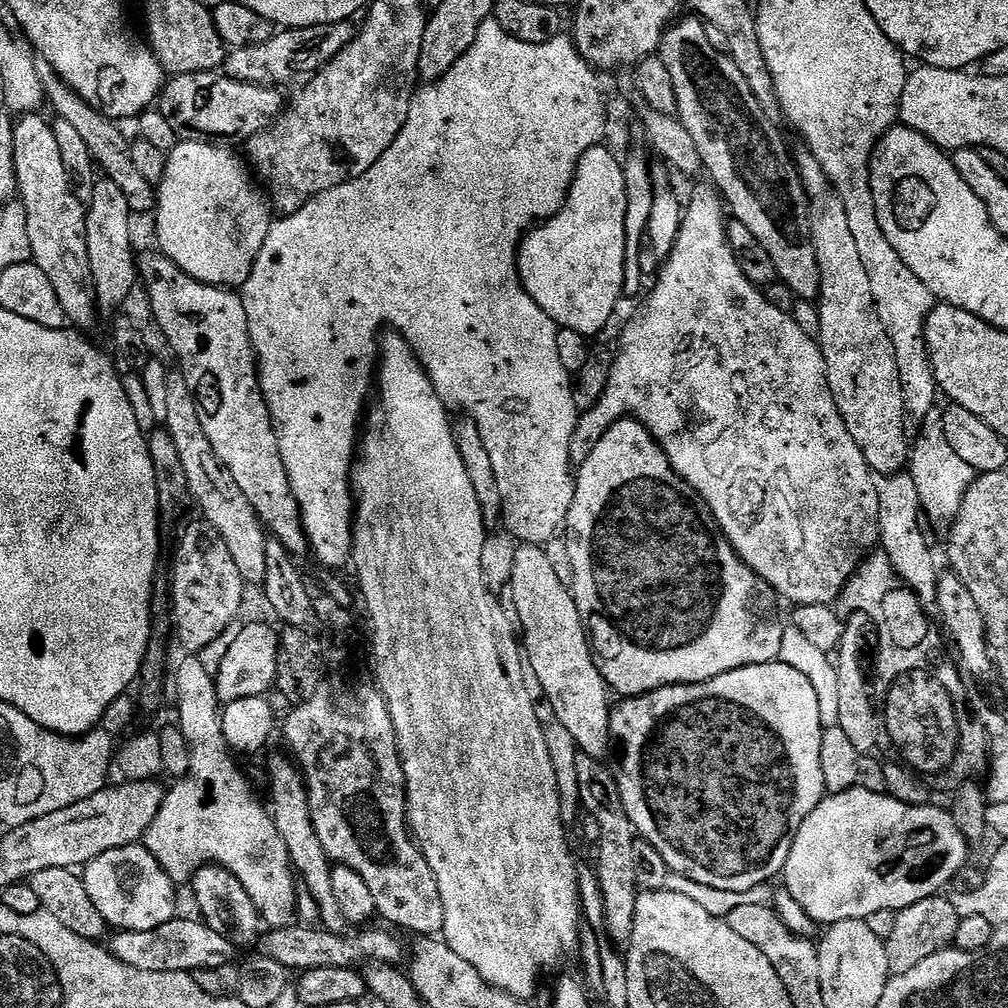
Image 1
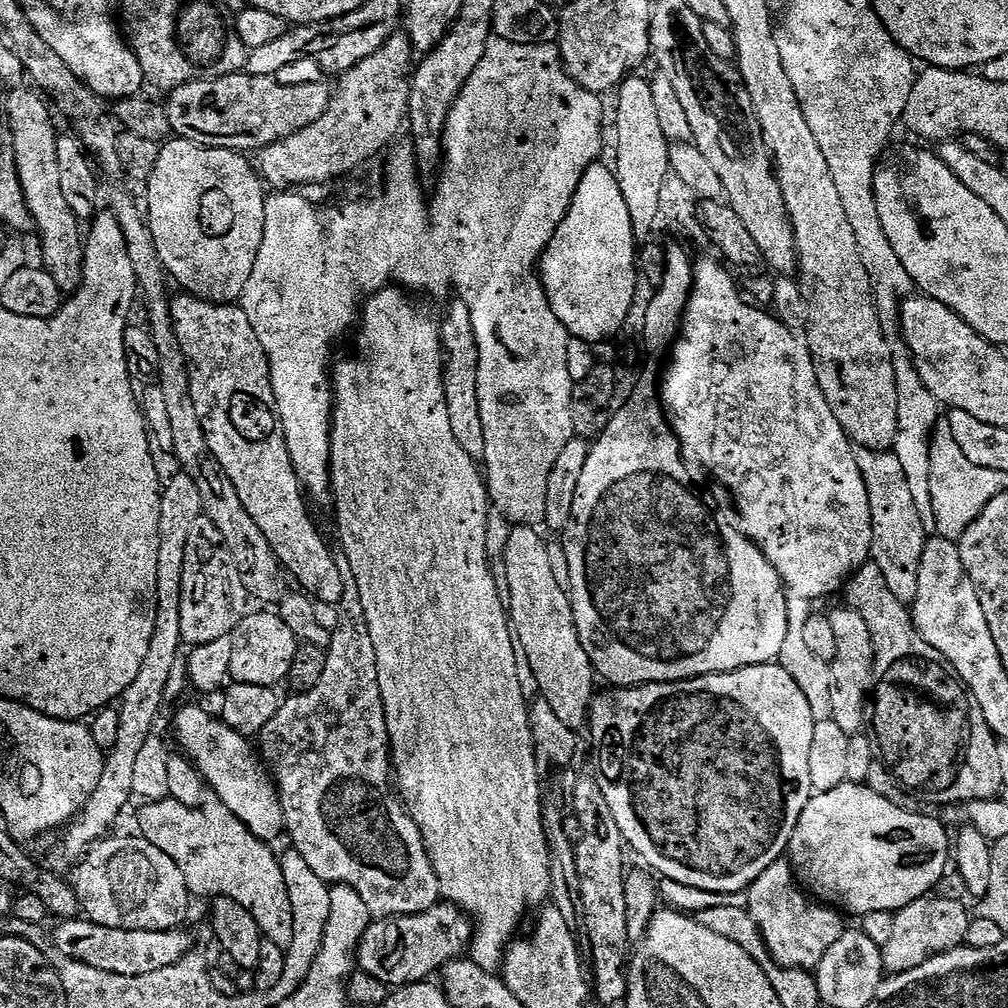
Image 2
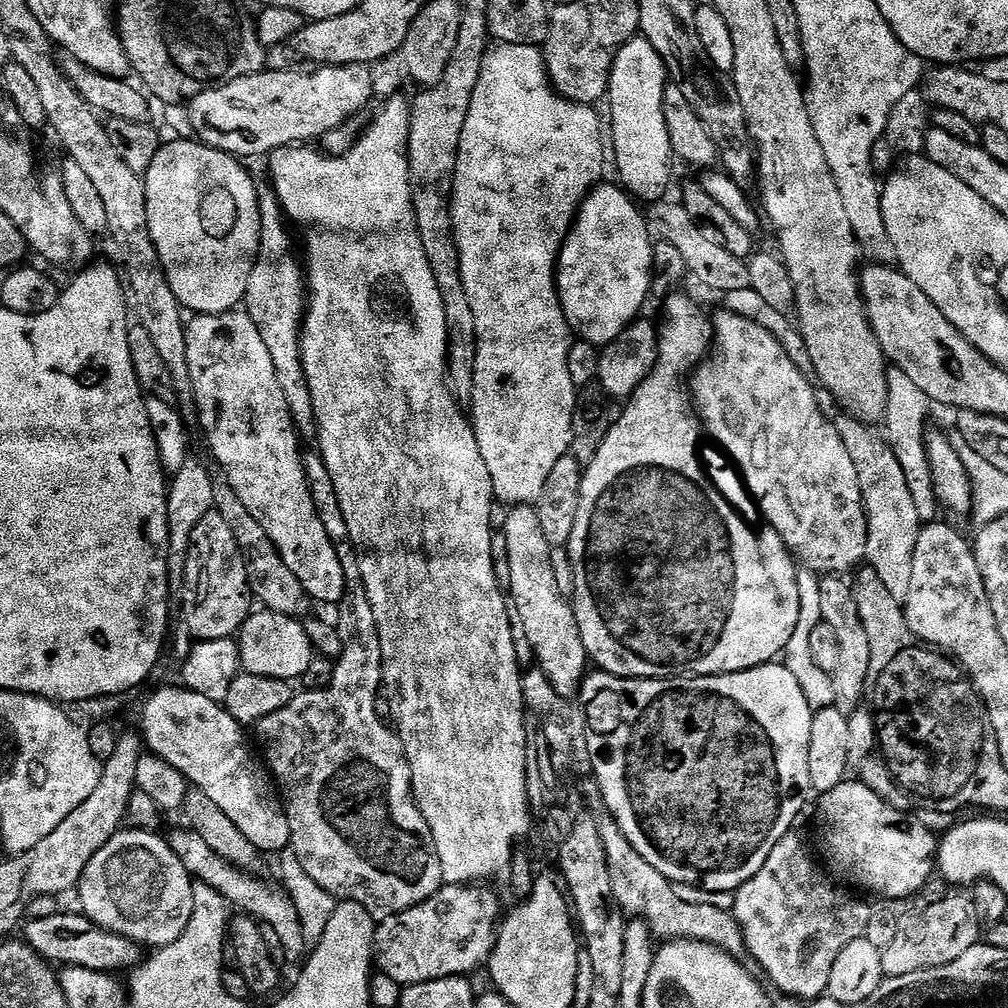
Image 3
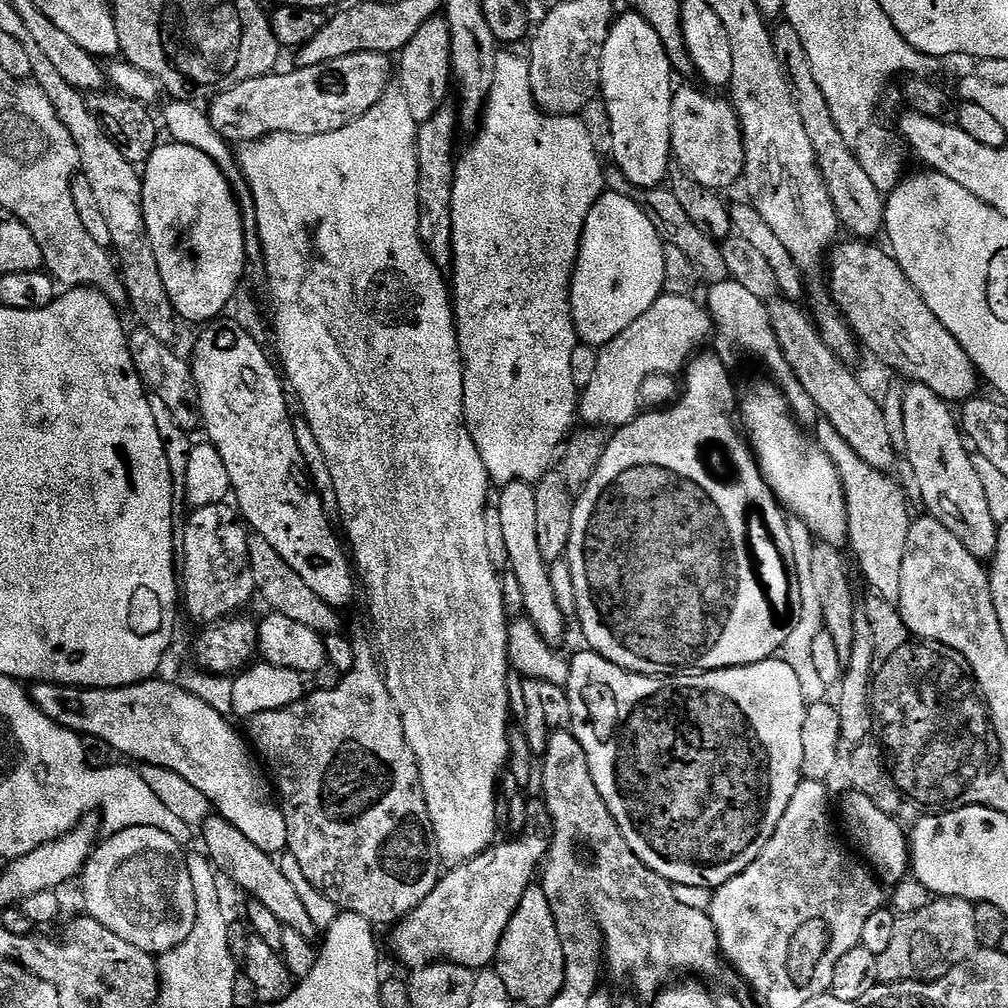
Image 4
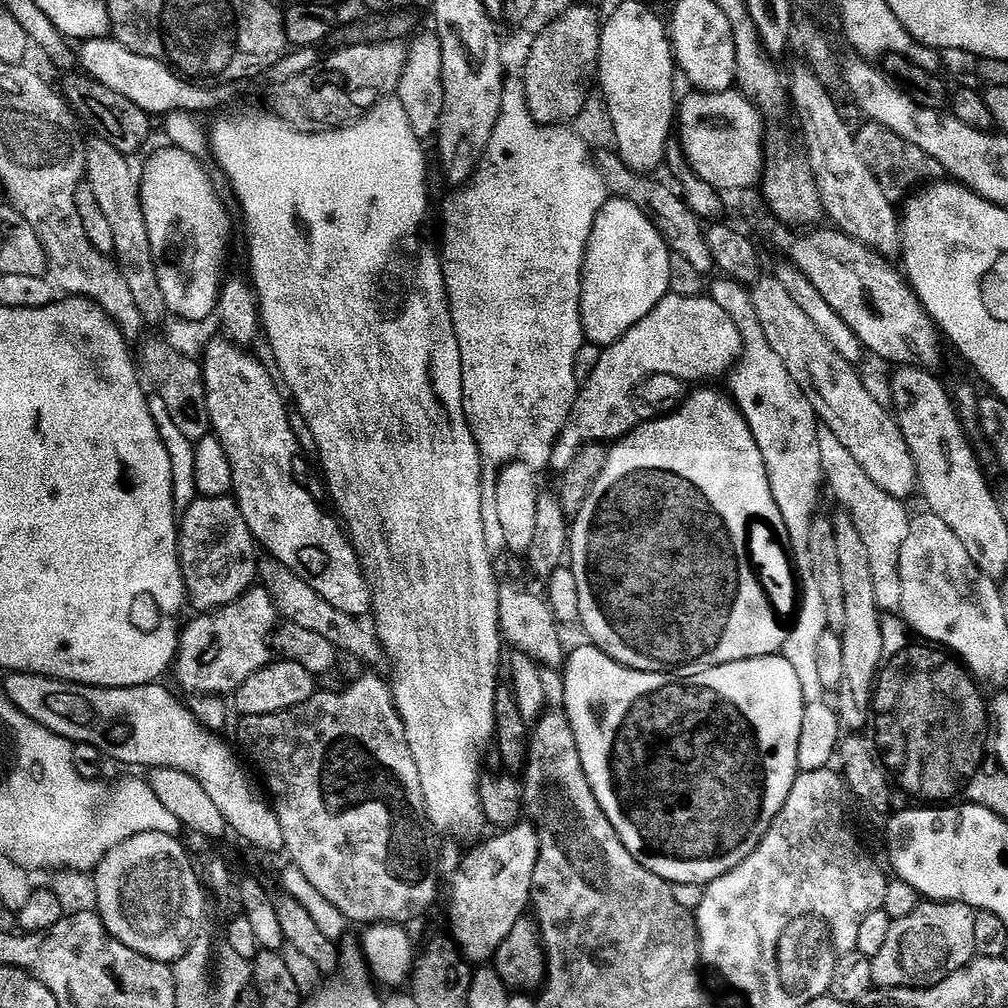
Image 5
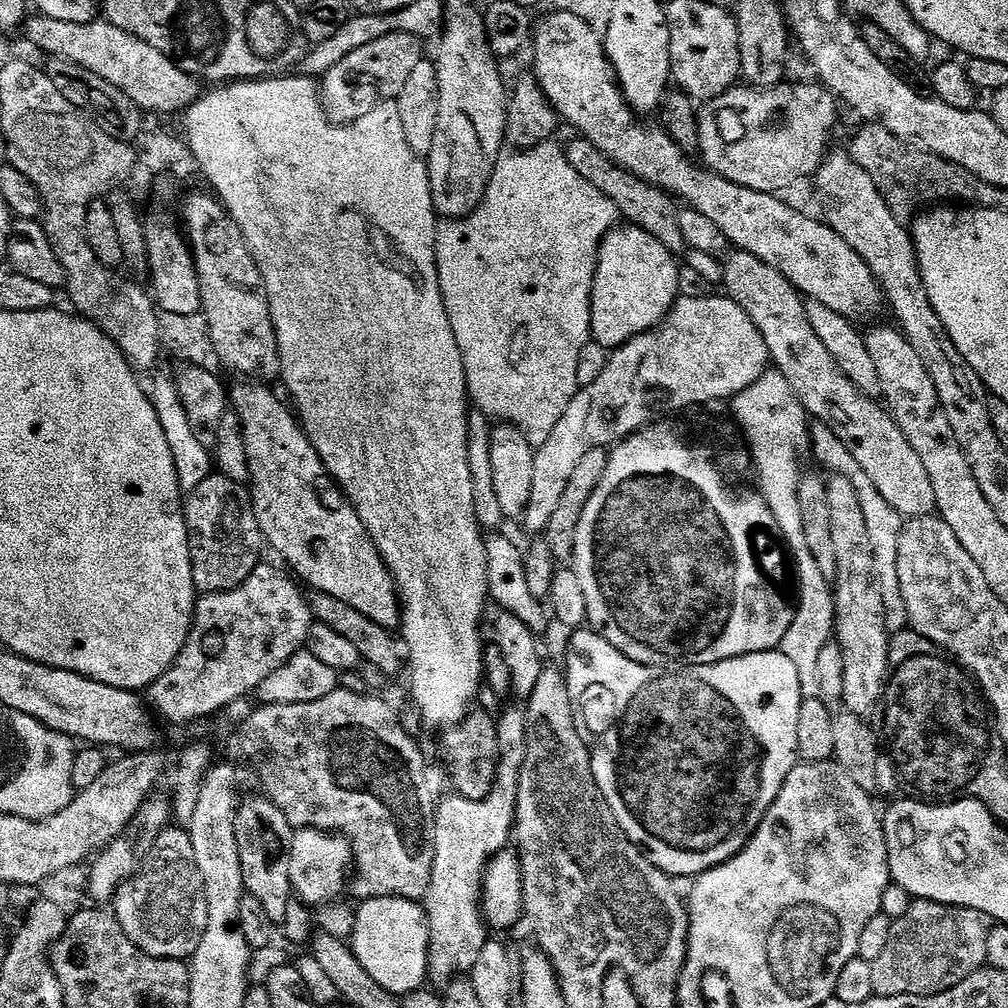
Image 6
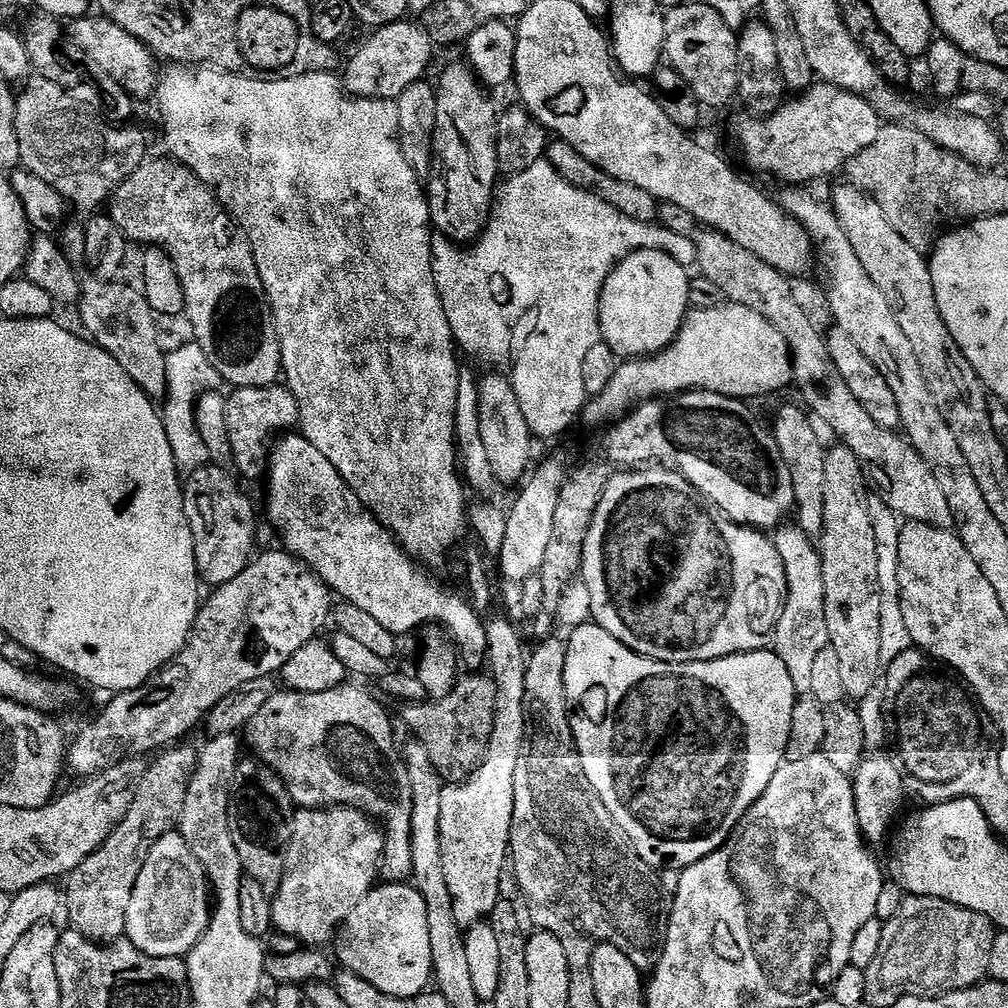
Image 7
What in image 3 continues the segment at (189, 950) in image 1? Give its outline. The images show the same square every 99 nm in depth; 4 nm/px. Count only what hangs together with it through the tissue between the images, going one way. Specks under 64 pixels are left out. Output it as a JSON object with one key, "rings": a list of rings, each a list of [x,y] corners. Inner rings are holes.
{"rings":[[[67,910],[58,911],[46,918],[29,919],[23,925],[23,932],[23,939],[27,944],[39,956],[56,966],[71,966],[118,974],[122,968],[131,970],[137,967],[142,960],[142,955],[140,956],[141,945],[122,934],[99,928],[97,924],[83,914],[75,916],[74,913],[67,912]]]}

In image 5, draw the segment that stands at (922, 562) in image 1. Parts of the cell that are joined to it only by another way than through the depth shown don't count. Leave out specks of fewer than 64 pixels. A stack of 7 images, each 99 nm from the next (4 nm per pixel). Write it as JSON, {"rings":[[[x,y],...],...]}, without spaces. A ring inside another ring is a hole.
{"rings":[[[821,426],[818,430],[818,450],[822,454],[822,470],[827,491],[832,491],[840,499],[840,506],[851,513],[854,524],[858,526],[858,534],[862,534],[862,542],[870,553],[870,574],[874,574],[874,598],[878,602],[881,613],[896,614],[900,612],[902,602],[902,578],[900,577],[900,559],[902,558],[902,542],[906,542],[906,534],[910,534],[912,516],[908,512],[908,504],[894,498],[882,490],[870,479],[870,474],[858,466],[854,454],[838,442],[834,430]]]}

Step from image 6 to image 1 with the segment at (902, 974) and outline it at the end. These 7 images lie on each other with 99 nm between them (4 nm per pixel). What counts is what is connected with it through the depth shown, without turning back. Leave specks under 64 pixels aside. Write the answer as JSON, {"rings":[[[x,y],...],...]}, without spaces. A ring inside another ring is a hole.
{"rings":[[[944,894],[922,898],[922,902],[914,902],[914,906],[906,906],[897,912],[894,930],[890,938],[883,941],[889,973],[892,976],[907,974],[925,958],[930,958],[930,954],[938,954],[944,948],[953,947],[961,919],[958,910],[954,910],[951,899]]]}

